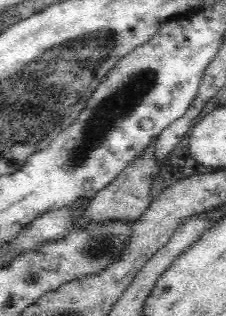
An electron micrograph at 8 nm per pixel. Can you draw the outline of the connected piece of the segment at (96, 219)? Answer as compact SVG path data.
M156 138L152 139L151 143L148 143L147 147L144 147L140 158L134 159L130 165L124 167L123 171L120 171L119 175L110 185L100 189L91 199L85 214L74 223L73 227L84 227L86 223L102 223L106 219L127 219L128 221L136 221L151 204L153 198L150 195L151 183L153 175L158 173L160 159L157 159L155 155L155 145L157 144Z

